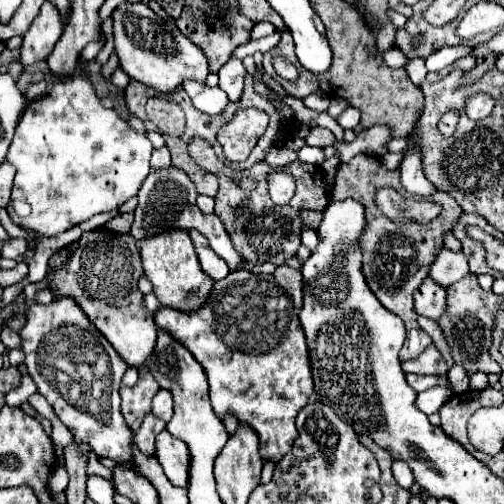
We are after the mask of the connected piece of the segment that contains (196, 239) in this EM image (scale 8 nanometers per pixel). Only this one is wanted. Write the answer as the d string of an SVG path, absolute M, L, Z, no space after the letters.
M192 230L192 232L190 232L190 238L192 238L192 242L194 242L194 248L196 248L196 254L198 254L198 260L200 260L202 270L204 270L210 278L222 280L222 278L230 272L228 264L208 246L208 240L206 240L198 230Z

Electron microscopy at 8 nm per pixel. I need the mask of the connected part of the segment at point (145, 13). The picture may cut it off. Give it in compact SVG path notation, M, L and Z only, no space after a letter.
M124 2L116 6L112 12L114 22L114 50L120 58L122 70L138 80L144 82L160 92L172 92L176 86L182 86L184 80L196 80L204 82L208 76L208 60L202 54L202 50L192 44L172 22L168 22L168 34L164 20L154 14L148 4L144 2Z

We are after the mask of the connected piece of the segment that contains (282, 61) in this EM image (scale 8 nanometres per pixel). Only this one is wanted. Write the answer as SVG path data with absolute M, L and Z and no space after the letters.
M276 56L276 58L274 58L274 68L276 68L276 72L278 72L282 78L296 82L298 70L296 70L296 66L294 66L292 62L288 62L284 56Z

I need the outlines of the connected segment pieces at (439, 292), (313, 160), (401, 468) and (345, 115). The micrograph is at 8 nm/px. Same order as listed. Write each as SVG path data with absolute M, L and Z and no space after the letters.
M428 276L424 284L420 284L420 290L416 290L414 302L416 302L418 314L438 320L446 308L446 290Z
M302 146L300 150L296 150L298 158L302 162L308 162L308 164L322 164L324 162L324 152L322 148L312 148L312 146Z
M396 460L396 462L392 464L392 474L394 474L396 482L398 482L402 488L406 488L406 490L410 490L410 486L414 484L412 470L408 468L406 462L398 462L398 460Z
M348 106L340 116L338 116L338 124L342 126L342 128L356 128L358 126L358 122L360 122L360 110L358 108L354 108L354 106Z

